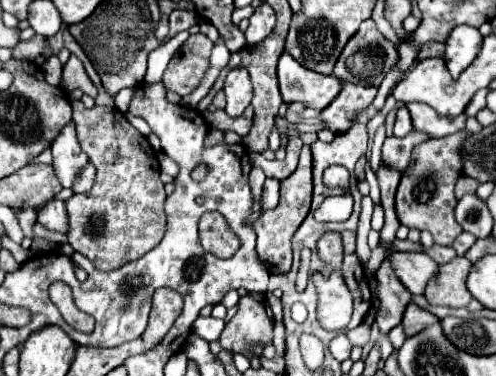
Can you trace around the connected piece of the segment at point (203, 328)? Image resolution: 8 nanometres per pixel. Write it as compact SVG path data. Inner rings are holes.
M197 317L197 321L193 323L193 331L205 341L219 339L223 327L225 327L225 321L215 319L215 317Z

